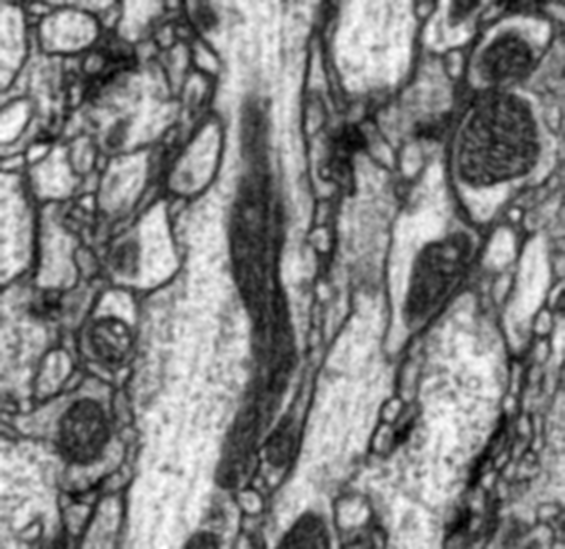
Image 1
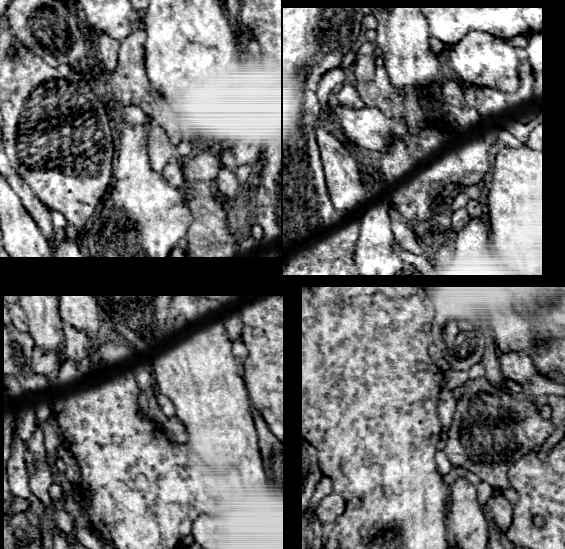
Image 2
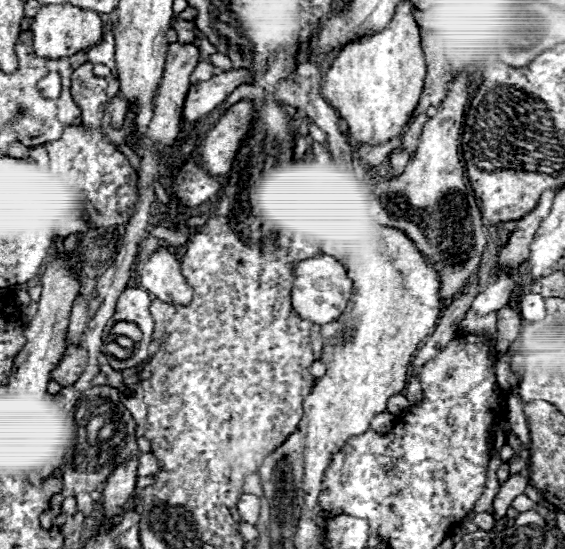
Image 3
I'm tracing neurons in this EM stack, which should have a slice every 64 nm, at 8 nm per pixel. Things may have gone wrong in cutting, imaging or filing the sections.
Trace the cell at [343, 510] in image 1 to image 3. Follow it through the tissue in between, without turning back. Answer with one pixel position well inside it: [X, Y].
[343, 534]

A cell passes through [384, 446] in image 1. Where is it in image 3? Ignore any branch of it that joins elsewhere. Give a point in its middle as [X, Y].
[381, 423]

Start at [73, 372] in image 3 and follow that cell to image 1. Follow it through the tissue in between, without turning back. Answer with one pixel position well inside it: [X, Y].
[53, 371]

